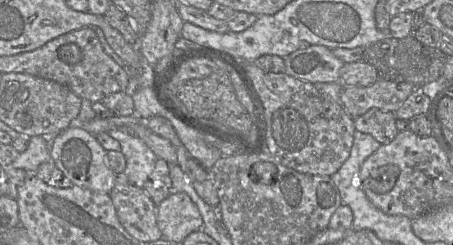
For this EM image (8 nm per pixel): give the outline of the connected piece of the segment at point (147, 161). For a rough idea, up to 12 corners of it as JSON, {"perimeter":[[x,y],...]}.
{"perimeter":[[109,135],[121,145],[123,173],[130,185],[143,188],[158,157],[135,135]]}

